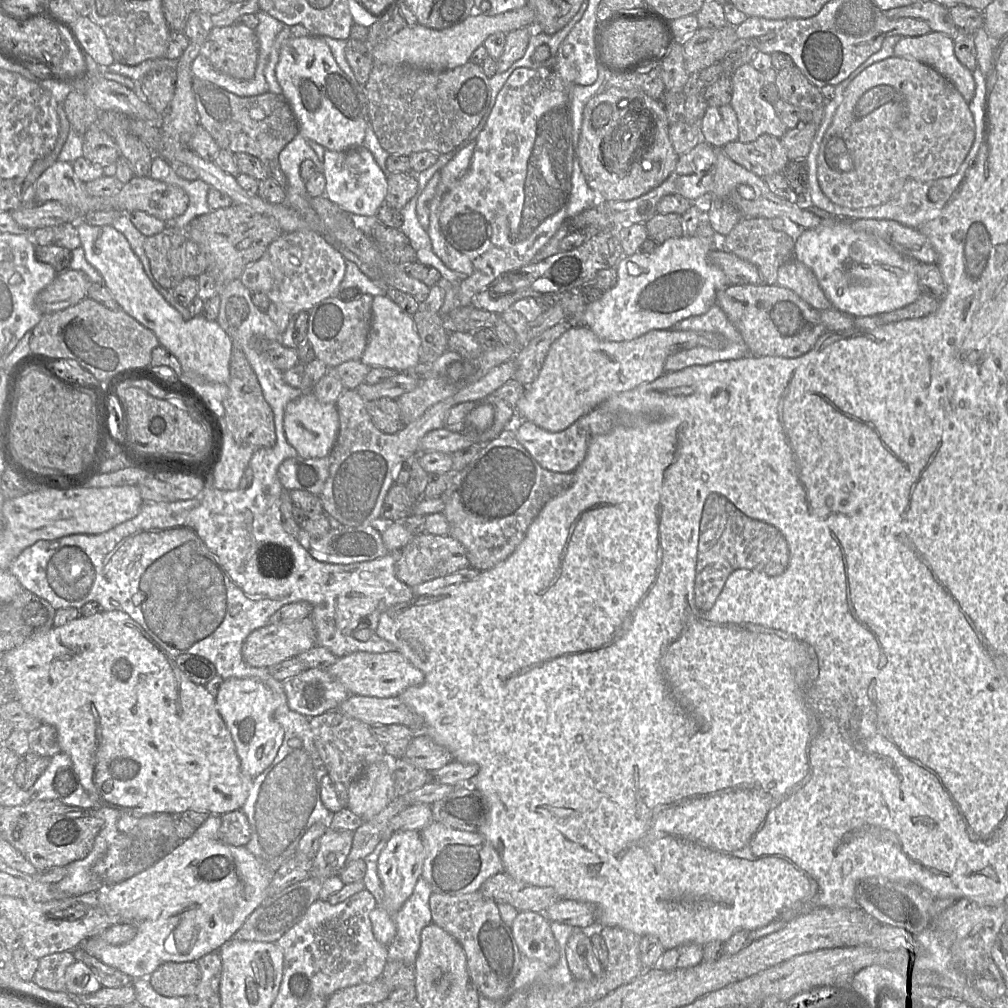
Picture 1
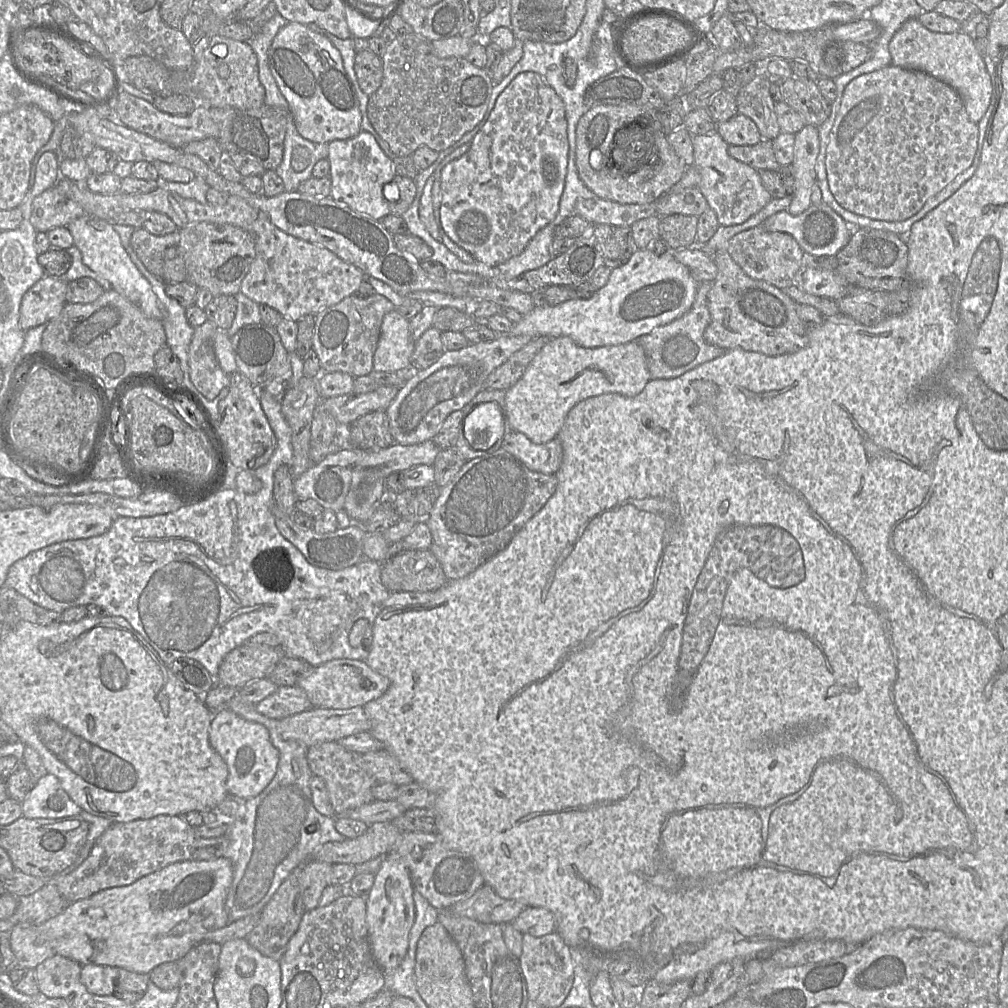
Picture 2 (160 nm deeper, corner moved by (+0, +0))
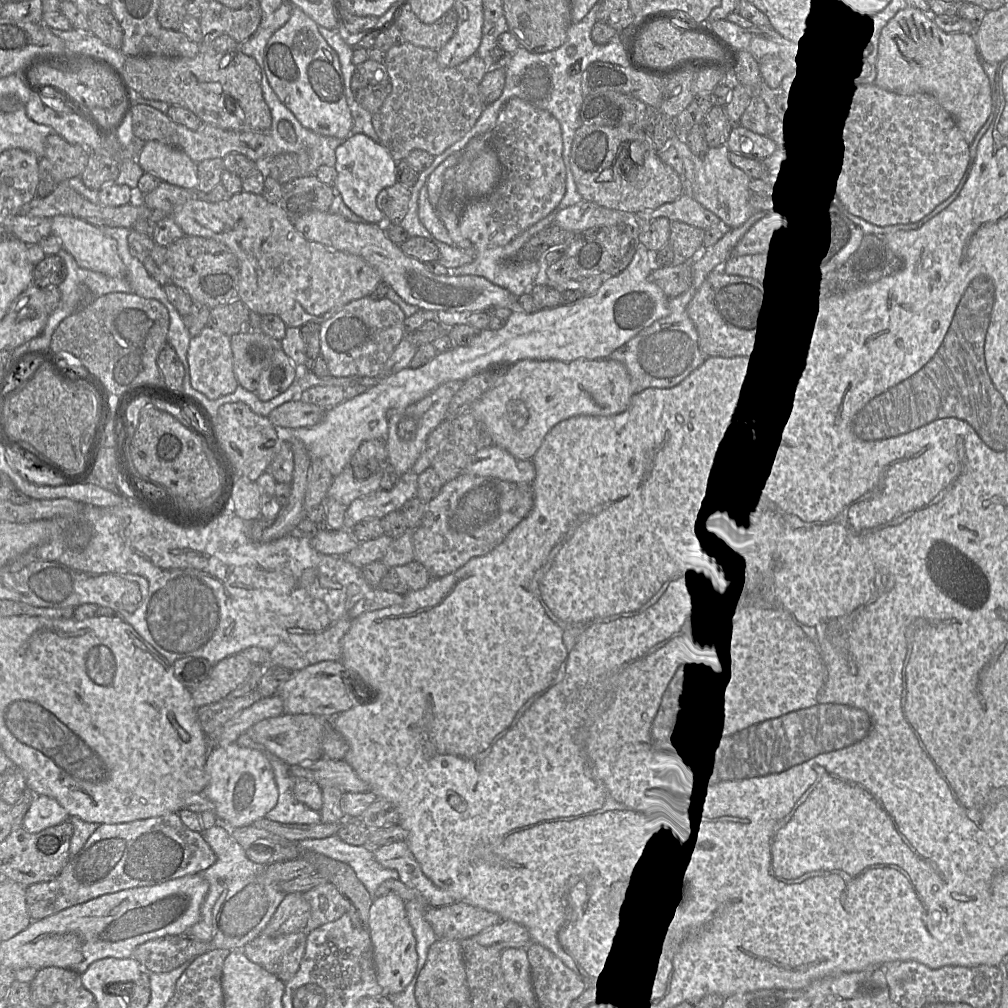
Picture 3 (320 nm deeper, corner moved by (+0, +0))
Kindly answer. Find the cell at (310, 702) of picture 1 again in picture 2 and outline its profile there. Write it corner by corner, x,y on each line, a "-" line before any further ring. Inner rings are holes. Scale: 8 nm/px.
298,685
278,687
255,705
257,712
273,719
283,719
313,708
306,692

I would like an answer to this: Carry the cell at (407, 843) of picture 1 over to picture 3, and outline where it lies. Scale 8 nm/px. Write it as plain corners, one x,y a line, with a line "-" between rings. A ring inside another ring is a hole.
394,893
376,897
369,909
368,931
377,981
384,995
402,992
413,979
417,968
416,939
407,917
404,900

